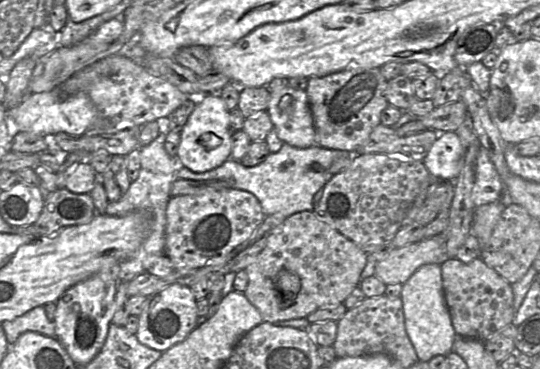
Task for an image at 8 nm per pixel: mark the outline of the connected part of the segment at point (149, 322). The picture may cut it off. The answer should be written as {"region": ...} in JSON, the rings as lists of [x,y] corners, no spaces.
{"region":[[[171,284],[147,296],[144,309],[138,316],[136,338],[141,344],[160,352],[182,342],[196,327],[196,302],[190,287],[179,284]]]}

